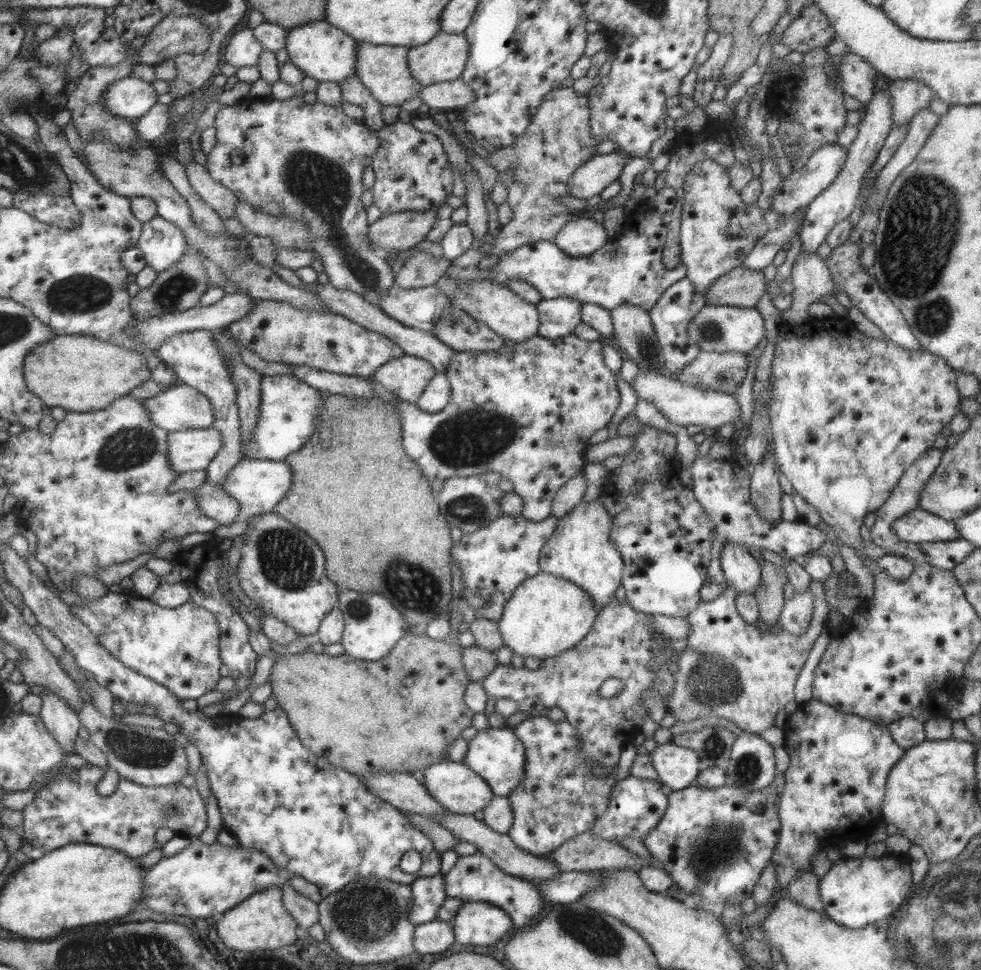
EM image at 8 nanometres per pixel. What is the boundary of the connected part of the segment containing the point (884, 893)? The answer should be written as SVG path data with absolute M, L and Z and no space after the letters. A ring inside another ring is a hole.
M843 857L830 864L830 868L818 880L818 893L822 902L824 915L845 928L863 928L871 922L889 920L895 910L903 902L909 892L911 873L907 864L899 864L897 860L877 860L877 858Z

